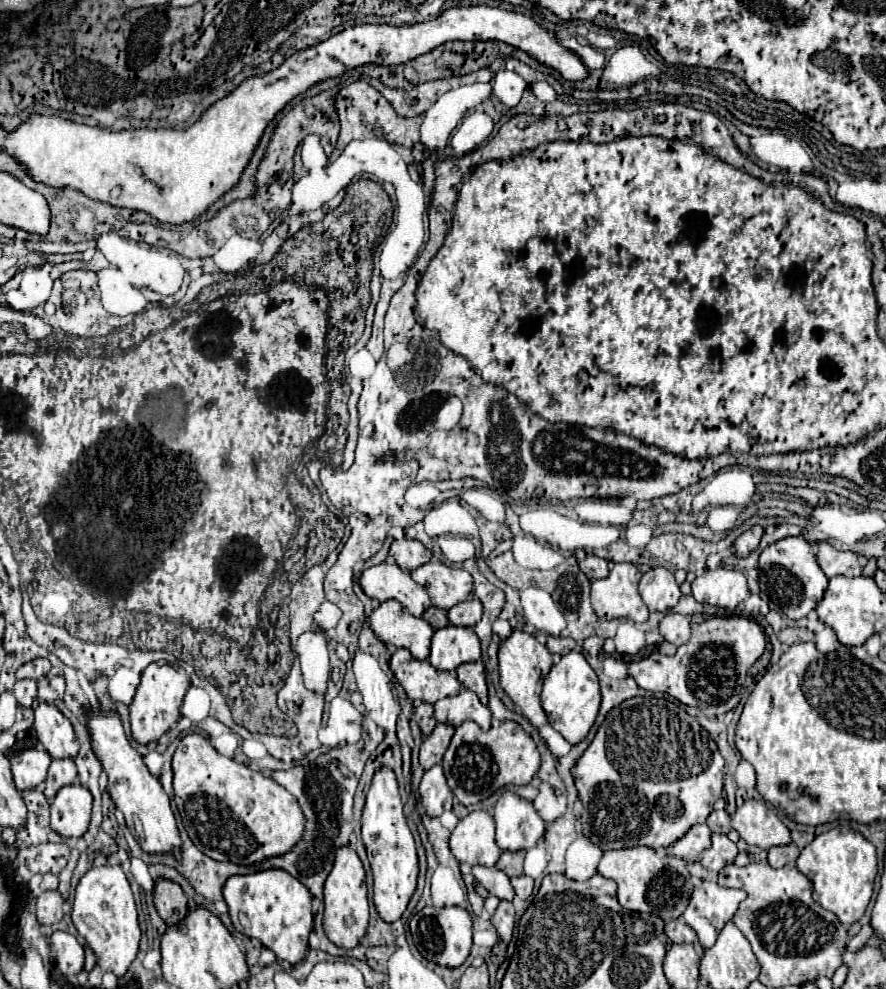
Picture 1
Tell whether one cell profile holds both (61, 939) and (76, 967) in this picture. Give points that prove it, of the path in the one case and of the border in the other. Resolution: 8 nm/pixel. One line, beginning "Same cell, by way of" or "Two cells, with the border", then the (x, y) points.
Same cell, by way of (72, 949)

